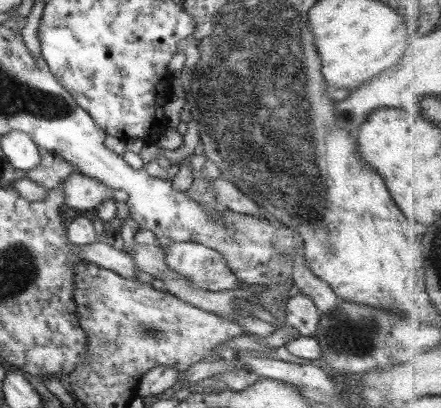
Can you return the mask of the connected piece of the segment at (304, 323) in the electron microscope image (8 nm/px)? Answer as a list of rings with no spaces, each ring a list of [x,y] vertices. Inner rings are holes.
[[[292,291],[292,297],[285,301],[285,321],[290,327],[294,327],[300,336],[313,337],[318,323],[318,311],[308,297],[300,292]]]

